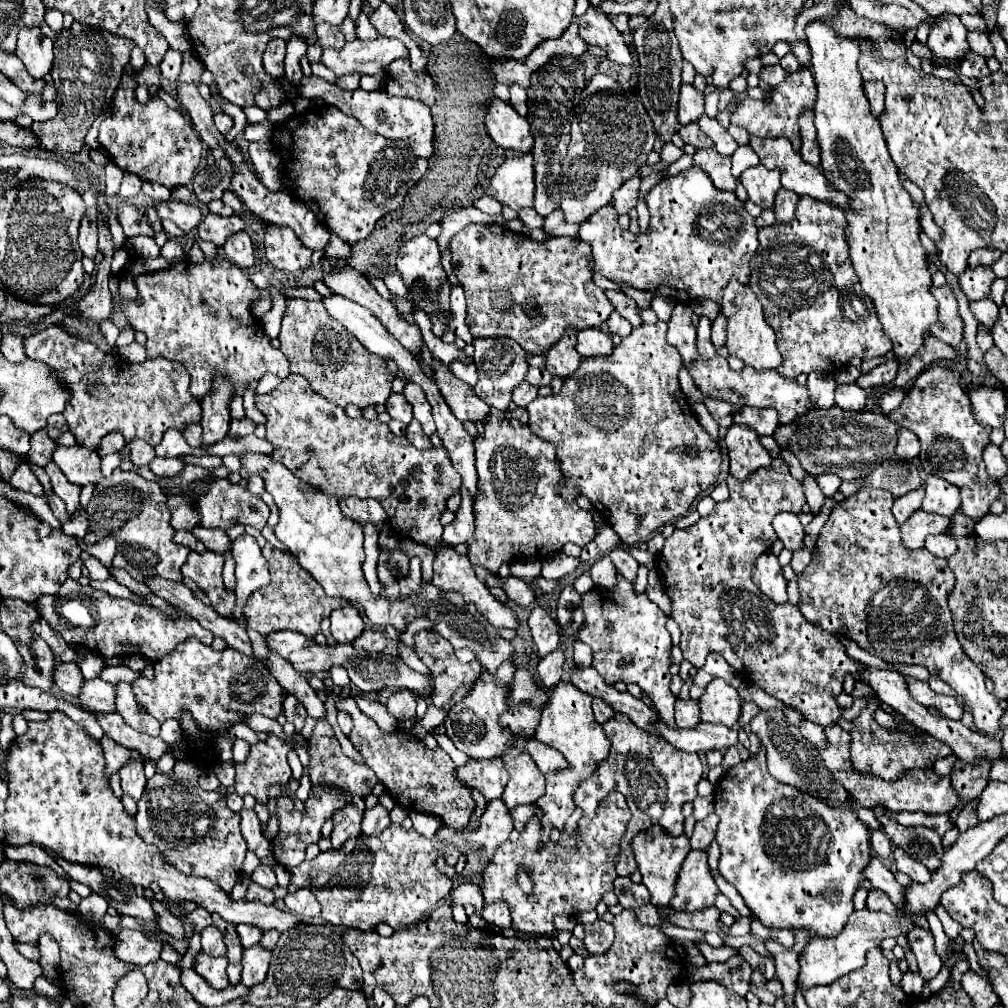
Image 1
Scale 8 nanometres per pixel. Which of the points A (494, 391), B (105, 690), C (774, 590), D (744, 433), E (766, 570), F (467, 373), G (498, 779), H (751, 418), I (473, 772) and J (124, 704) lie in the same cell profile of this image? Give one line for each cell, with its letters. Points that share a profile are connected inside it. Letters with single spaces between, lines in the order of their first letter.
A
B
C E
D
F
G I
H
J

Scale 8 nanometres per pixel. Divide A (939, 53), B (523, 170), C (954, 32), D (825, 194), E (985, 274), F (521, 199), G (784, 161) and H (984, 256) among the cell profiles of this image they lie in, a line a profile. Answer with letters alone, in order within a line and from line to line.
A C
B F
D G
E
H

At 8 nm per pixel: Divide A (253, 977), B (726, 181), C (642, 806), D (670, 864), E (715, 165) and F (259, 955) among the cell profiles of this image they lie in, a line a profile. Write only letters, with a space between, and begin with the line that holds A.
A F
B E
C
D

